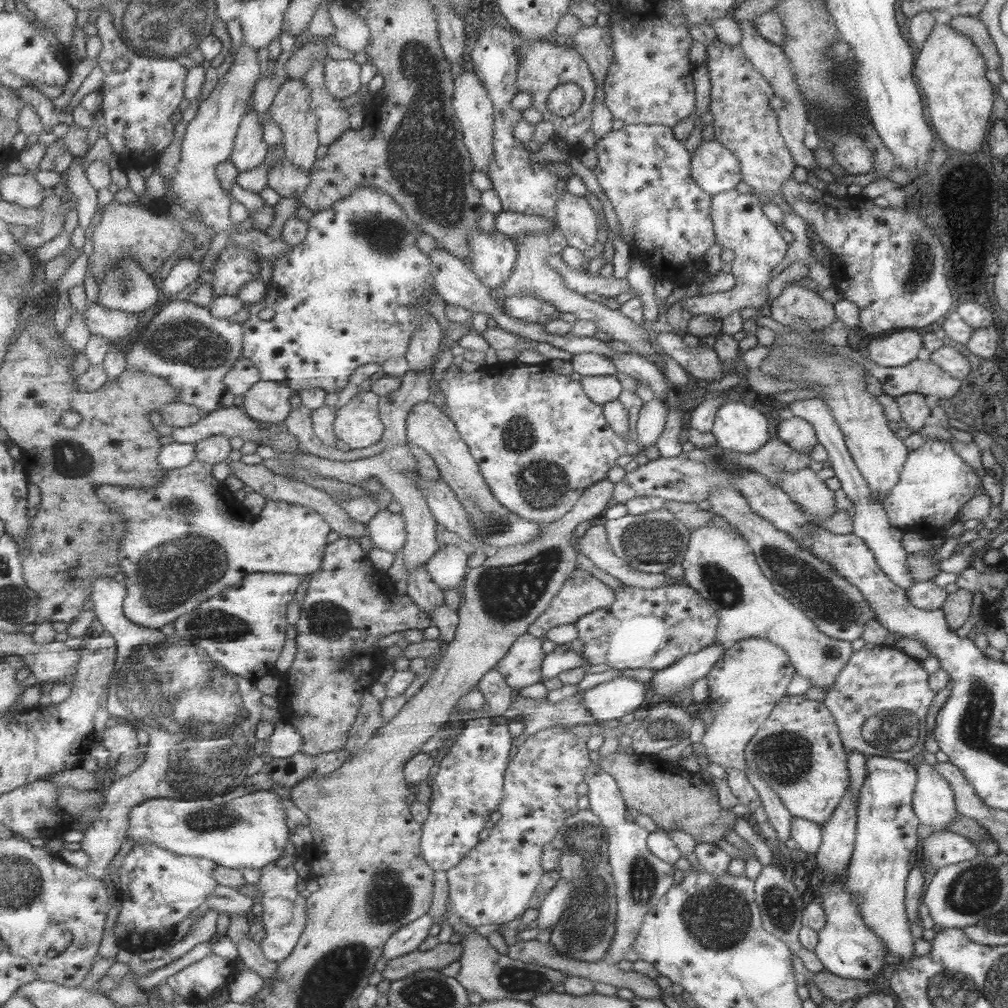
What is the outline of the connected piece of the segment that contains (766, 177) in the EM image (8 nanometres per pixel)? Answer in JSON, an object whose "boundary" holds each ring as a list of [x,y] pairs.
{"boundary":[[[717,37],[706,46],[706,59],[703,64],[707,67],[710,81],[708,108],[713,117],[714,139],[737,157],[742,176],[740,181],[750,186],[758,197],[767,196],[770,199],[774,194],[780,193],[781,185],[788,178],[792,178],[791,171],[796,165],[779,134],[776,111],[767,103],[774,96],[773,89],[753,68],[739,45],[723,44]]]}

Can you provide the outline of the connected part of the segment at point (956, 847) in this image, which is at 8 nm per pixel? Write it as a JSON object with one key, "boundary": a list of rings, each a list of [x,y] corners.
{"boundary":[[[943,830],[943,832],[932,832],[922,840],[922,869],[931,874],[944,866],[968,861],[977,855],[979,855],[978,850],[969,834]]]}

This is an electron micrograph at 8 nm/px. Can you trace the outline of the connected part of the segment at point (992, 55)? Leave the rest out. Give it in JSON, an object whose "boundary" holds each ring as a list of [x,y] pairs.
{"boundary":[[[966,14],[952,16],[948,25],[957,34],[971,39],[971,42],[979,49],[980,55],[984,58],[986,70],[996,70],[999,67],[1000,58],[995,45],[988,35],[986,26],[976,16]]]}

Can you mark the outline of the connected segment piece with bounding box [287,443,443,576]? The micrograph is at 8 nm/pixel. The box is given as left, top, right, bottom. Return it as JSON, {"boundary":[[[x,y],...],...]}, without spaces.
{"boundary":[[[408,443],[394,444],[394,446],[388,446],[383,452],[380,452],[379,454],[376,454],[375,456],[372,456],[371,458],[362,458],[361,460],[355,460],[355,461],[329,460],[329,459],[324,459],[324,458],[321,458],[320,456],[314,455],[313,453],[298,454],[297,456],[287,456],[287,458],[295,458],[295,462],[299,462],[299,464],[301,464],[301,465],[295,464],[294,466],[301,466],[301,468],[305,468],[305,470],[311,470],[311,472],[313,469],[315,469],[318,472],[318,474],[321,474],[321,475],[327,476],[327,477],[331,477],[333,479],[337,479],[339,481],[343,481],[343,482],[347,482],[347,483],[357,484],[357,483],[363,482],[364,480],[367,480],[368,478],[381,479],[384,482],[384,488],[387,490],[390,490],[393,493],[394,500],[397,503],[401,504],[401,507],[402,507],[401,513],[405,517],[405,520],[406,520],[407,542],[406,542],[406,546],[402,552],[403,553],[403,561],[405,562],[404,568],[405,568],[406,576],[410,575],[411,571],[418,569],[421,565],[427,565],[428,560],[433,558],[433,556],[435,556],[435,554],[437,554],[437,552],[439,552],[439,550],[441,550],[440,548],[443,546],[443,544],[440,544],[440,542],[438,541],[438,531],[437,531],[438,522],[436,521],[435,515],[431,512],[429,503],[427,502],[427,499],[423,496],[422,490],[420,490],[418,488],[418,486],[416,485],[416,482],[414,482],[414,480],[412,480],[412,476],[416,475],[419,472],[418,472],[418,470],[416,470],[417,459],[415,458],[415,455],[409,450]]]}

